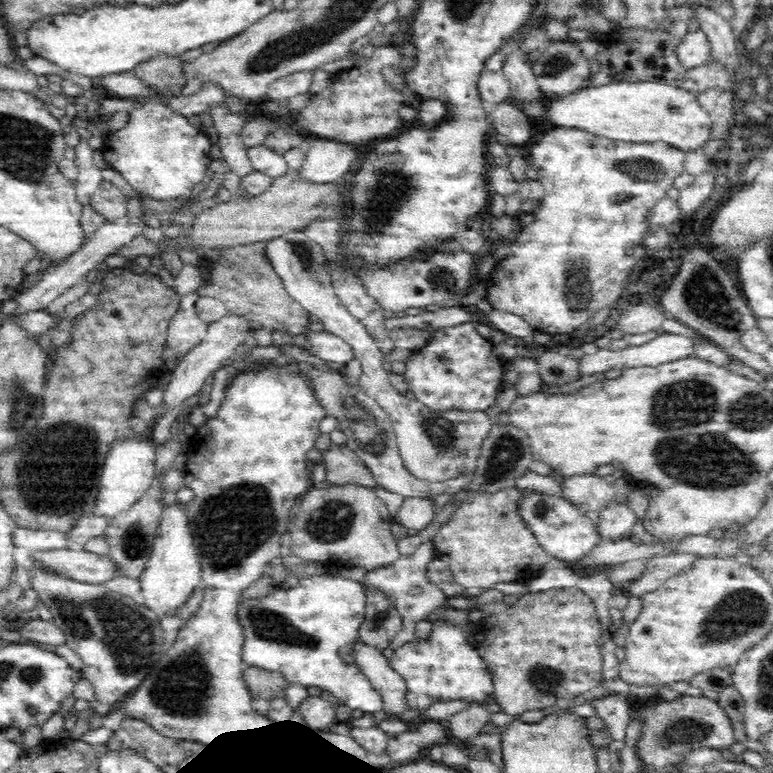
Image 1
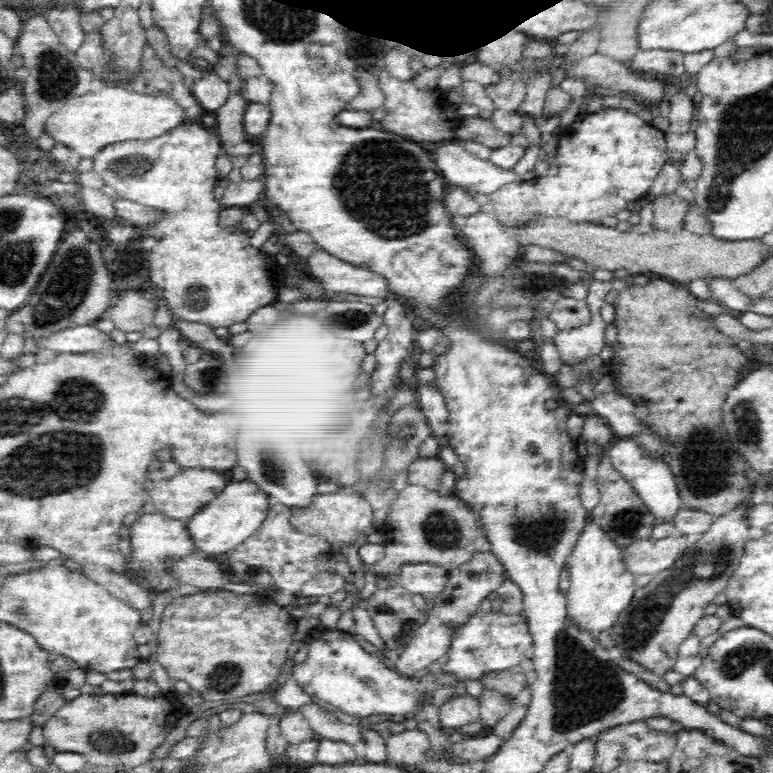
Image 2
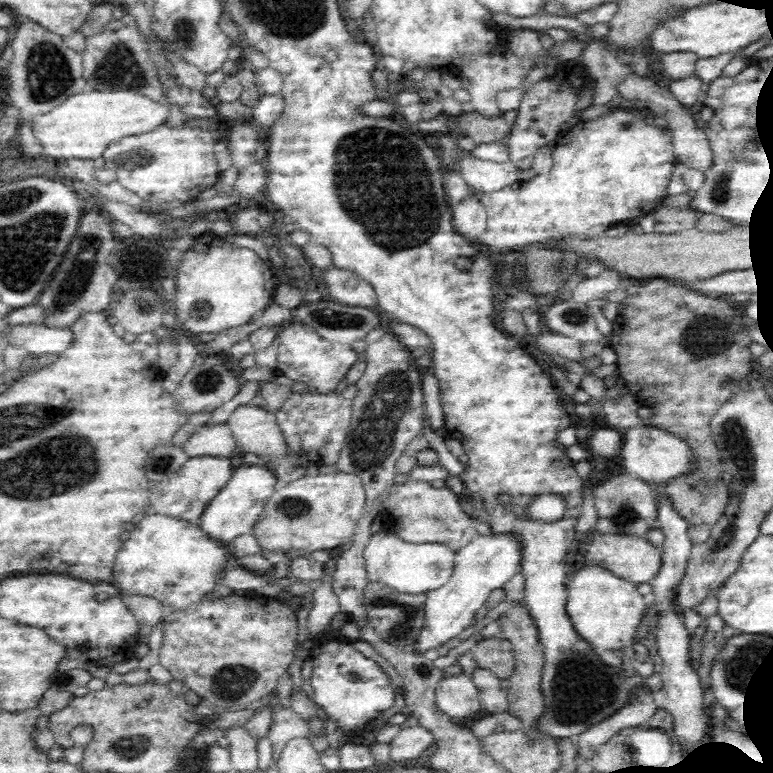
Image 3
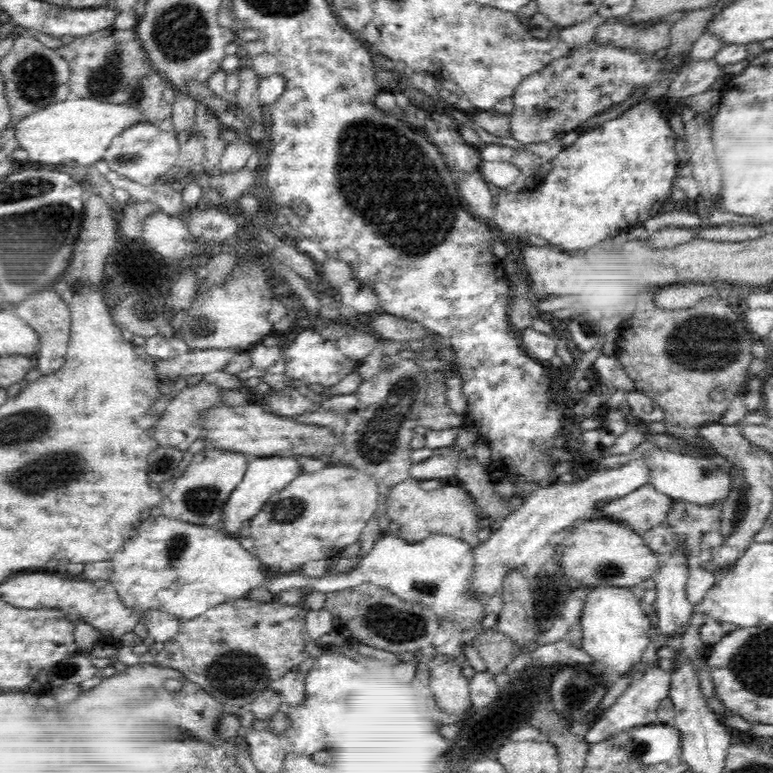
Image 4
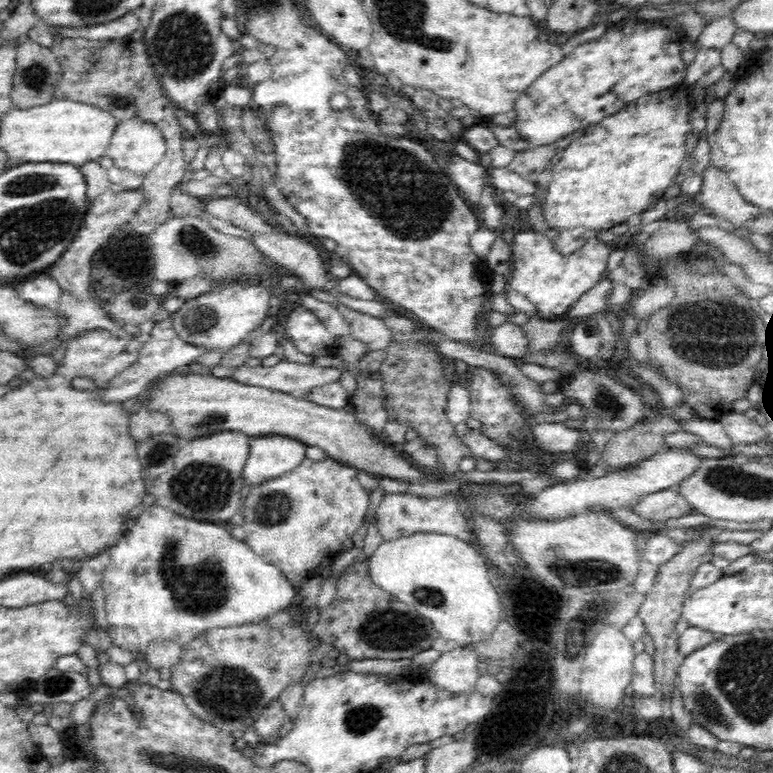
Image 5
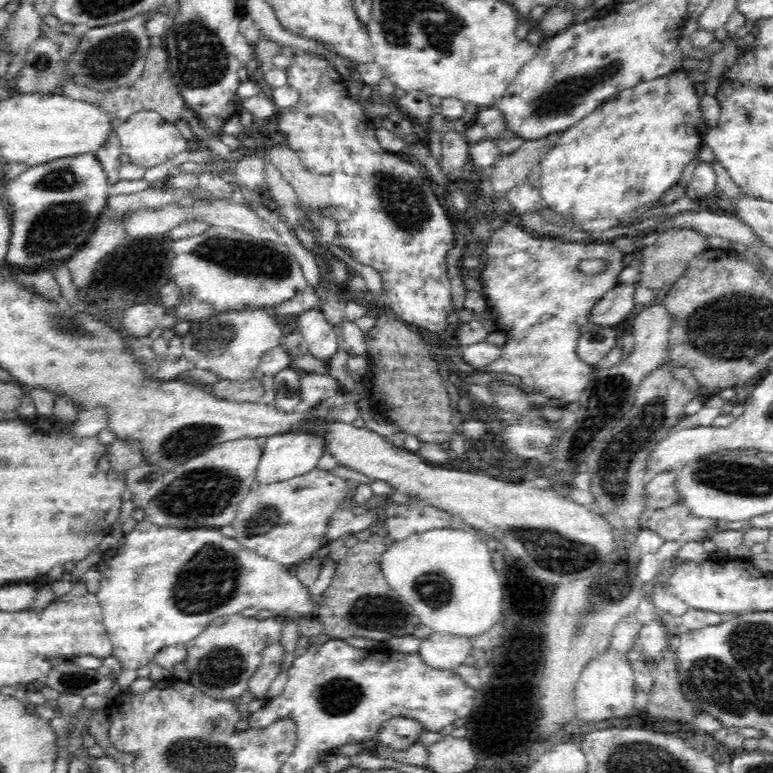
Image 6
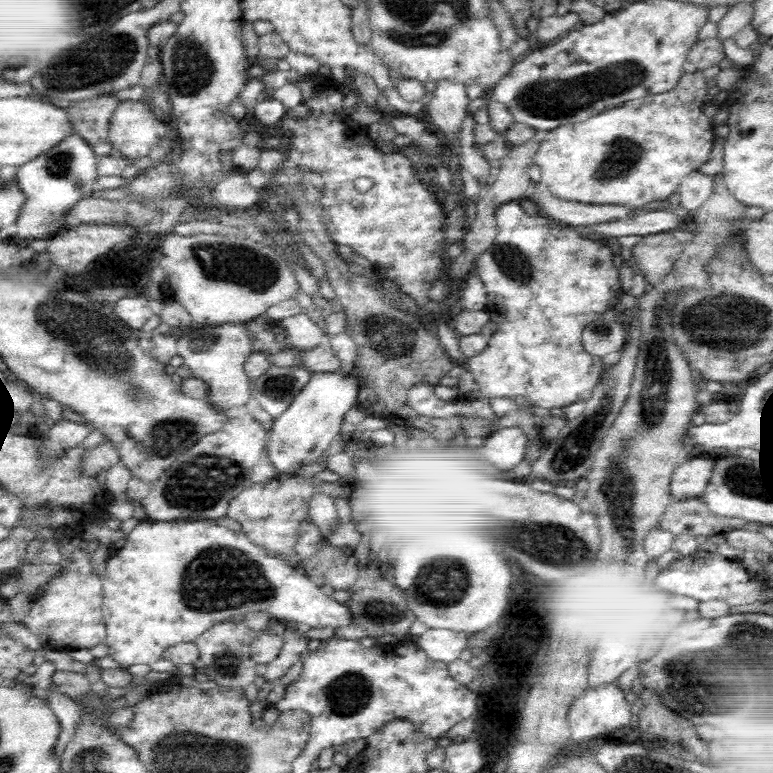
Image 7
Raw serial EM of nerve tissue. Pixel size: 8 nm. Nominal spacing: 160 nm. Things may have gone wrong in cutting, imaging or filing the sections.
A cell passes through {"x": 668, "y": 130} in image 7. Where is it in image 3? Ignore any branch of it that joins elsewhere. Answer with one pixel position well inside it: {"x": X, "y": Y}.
{"x": 613, "y": 170}

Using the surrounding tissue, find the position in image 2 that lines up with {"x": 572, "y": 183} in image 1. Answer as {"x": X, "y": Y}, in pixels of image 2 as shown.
{"x": 195, "y": 180}

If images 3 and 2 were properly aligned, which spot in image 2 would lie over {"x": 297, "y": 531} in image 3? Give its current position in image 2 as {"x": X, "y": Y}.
{"x": 300, "y": 537}

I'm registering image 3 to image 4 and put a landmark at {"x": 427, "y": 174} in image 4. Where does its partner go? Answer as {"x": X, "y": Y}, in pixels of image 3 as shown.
{"x": 420, "y": 176}

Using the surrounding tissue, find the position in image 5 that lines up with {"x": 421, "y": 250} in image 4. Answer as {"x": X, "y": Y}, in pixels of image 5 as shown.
{"x": 417, "y": 246}

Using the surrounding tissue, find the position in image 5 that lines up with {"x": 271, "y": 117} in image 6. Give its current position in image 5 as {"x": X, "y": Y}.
{"x": 257, "y": 112}

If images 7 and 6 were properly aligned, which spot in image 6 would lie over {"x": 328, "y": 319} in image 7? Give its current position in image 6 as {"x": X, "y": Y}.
{"x": 340, "y": 321}

